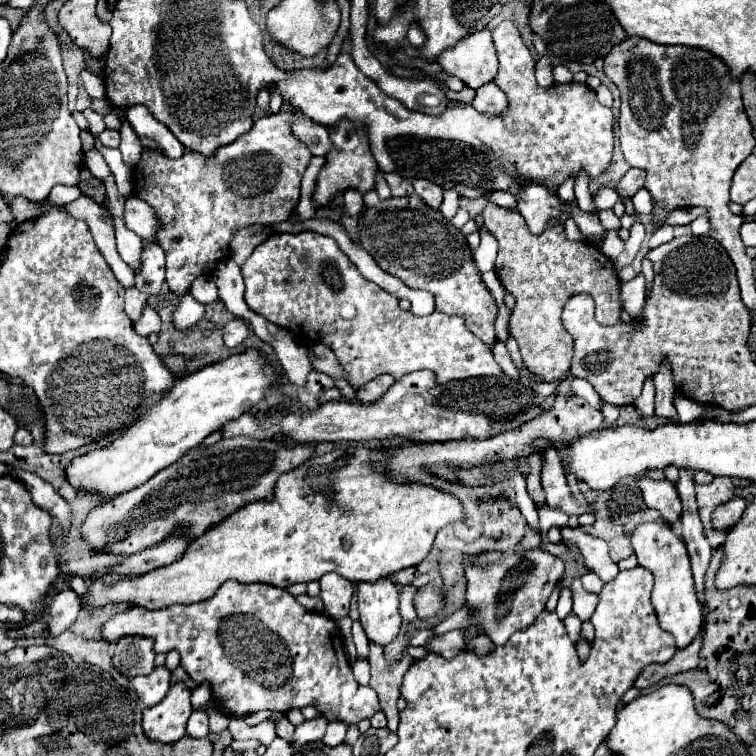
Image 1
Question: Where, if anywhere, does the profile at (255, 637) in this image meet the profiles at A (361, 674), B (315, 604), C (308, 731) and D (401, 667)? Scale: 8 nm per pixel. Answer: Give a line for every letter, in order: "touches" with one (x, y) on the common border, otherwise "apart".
A: touches (355, 679)
B: touches (306, 608)
C: touches (324, 715)
D: touches (377, 697)

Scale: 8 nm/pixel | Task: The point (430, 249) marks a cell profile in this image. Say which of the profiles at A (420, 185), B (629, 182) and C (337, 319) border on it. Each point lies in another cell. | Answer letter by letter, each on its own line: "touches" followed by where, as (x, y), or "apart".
A: touches (425, 202)
B: apart
C: touches (465, 326)

